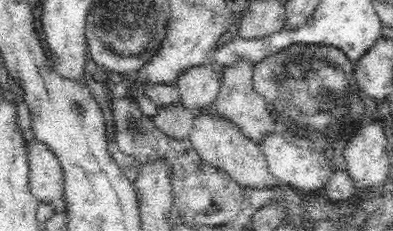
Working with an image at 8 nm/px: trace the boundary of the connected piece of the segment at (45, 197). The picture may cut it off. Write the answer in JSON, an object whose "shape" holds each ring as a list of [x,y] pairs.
{"shape":[[[32,136],[27,138],[24,153],[29,169],[28,187],[39,202],[60,205],[62,199],[63,173],[57,157]]]}

